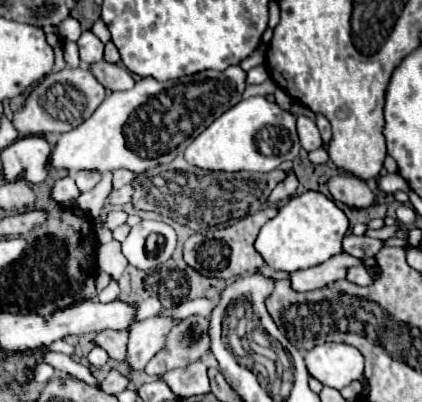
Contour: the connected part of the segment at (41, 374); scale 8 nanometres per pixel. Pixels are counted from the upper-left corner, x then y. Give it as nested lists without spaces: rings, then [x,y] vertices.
[[[37,364],[37,366],[33,366],[33,380],[35,382],[49,382],[51,378],[53,378],[53,374],[55,374],[55,368],[53,366],[49,366],[49,364]]]

